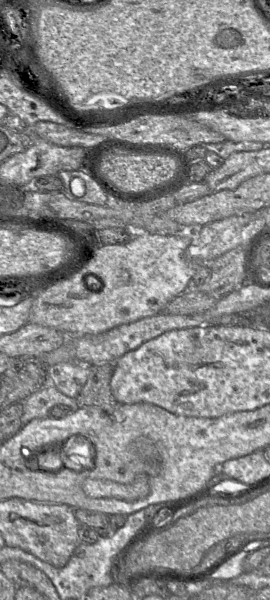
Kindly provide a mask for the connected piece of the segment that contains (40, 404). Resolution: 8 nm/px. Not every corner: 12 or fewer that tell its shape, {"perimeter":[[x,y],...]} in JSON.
{"perimeter":[[47,384],[23,403],[22,426],[35,418],[50,417],[58,404],[72,411],[76,398]]}

